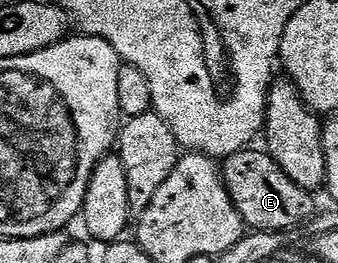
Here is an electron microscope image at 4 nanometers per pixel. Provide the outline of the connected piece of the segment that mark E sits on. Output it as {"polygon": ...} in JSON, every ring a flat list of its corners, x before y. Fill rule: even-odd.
{"polygon":[[249,146,242,152,235,152,222,160,222,179,238,214,244,219,245,225,253,232,289,232,292,228,307,225,317,211,313,193,298,186,285,172,272,161,267,151,255,152,255,147]]}

